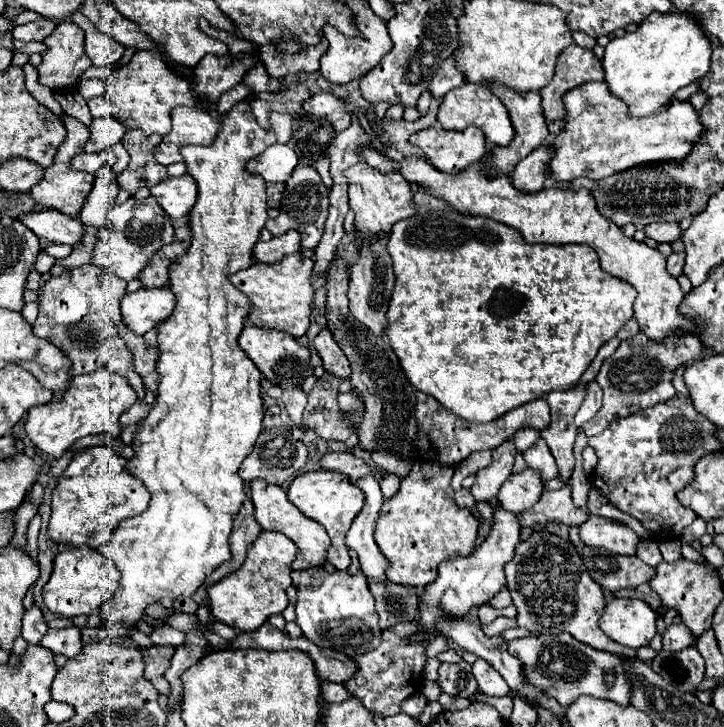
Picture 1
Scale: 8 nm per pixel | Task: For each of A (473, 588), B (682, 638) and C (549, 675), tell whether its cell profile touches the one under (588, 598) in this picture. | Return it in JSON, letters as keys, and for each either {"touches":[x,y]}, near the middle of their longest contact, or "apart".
{"A":{"touches":[509,561]},"B":"apart","C":{"touches":[584,643]}}

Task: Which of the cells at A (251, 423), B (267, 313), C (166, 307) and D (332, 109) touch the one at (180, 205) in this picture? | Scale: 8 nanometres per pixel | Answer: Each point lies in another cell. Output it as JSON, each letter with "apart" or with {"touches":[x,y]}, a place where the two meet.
{"A":{"touches":[197,190]},"B":"apart","C":"apart","D":"apart"}

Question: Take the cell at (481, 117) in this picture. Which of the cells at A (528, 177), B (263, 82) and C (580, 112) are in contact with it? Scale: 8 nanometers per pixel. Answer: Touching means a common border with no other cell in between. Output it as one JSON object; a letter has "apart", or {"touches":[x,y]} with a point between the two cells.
{"A":"apart","B":"apart","C":"apart"}

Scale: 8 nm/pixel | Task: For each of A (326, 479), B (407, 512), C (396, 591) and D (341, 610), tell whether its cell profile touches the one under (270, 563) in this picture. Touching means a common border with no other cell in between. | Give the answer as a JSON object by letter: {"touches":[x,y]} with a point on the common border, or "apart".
{"A":"apart","B":"apart","C":"apart","D":{"touches":[290,577]}}

